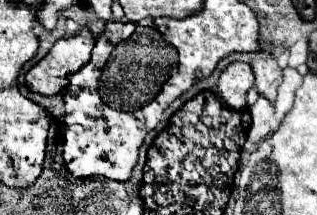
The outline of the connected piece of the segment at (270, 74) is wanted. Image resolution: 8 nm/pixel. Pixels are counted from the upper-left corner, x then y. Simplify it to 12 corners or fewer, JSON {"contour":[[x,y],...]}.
{"contour":[[270,55],[252,61],[254,87],[270,103],[282,83],[282,71]]}

